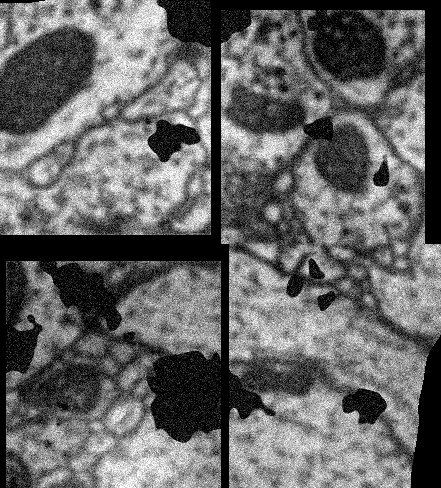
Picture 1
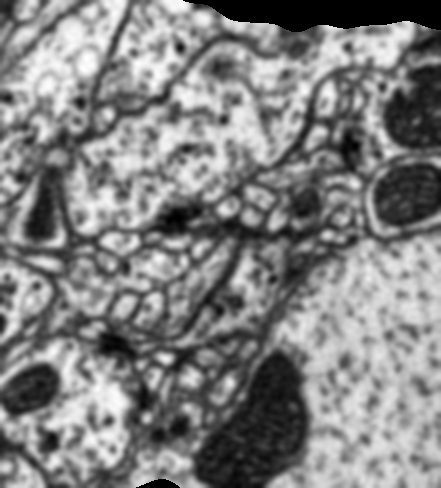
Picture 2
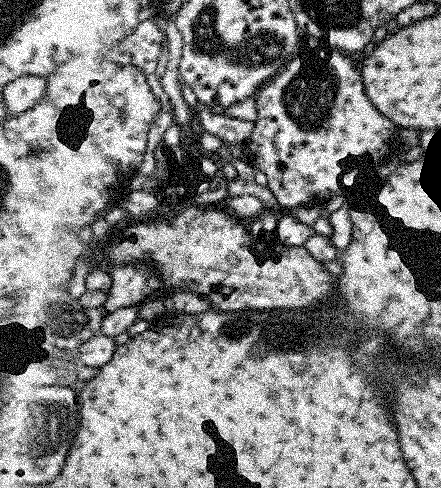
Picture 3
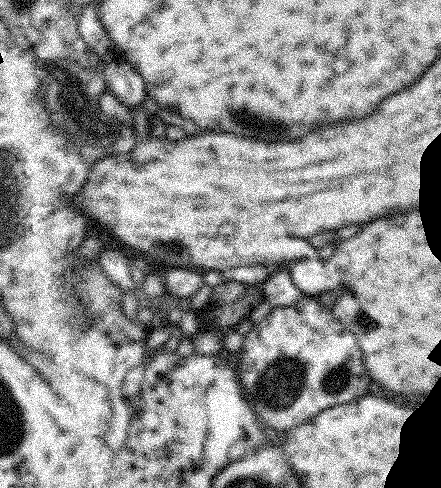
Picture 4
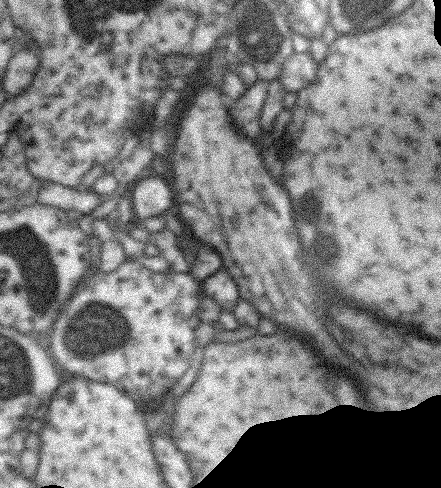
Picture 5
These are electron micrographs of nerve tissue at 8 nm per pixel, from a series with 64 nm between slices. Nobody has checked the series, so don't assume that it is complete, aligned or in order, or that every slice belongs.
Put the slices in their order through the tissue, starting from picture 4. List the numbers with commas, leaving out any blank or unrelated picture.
4, 1, 5, 3, 2

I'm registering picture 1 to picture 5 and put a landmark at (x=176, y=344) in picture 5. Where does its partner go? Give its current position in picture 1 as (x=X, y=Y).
(x=378, y=227)

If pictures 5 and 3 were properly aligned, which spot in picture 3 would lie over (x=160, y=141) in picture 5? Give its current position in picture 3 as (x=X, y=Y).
(x=137, y=200)

